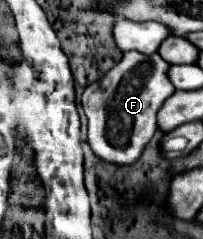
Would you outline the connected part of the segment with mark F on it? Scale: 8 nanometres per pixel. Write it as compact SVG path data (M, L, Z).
M129 51L97 83L91 83L83 91L81 105L89 119L89 147L101 161L119 167L139 161L145 145L157 131L155 115L159 107L175 93L167 77L167 69L169 63L165 63L157 53L143 55Z

